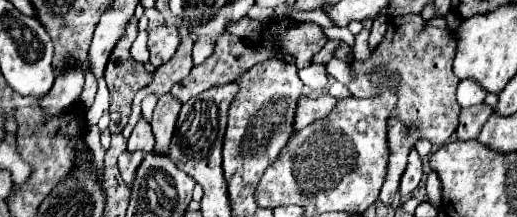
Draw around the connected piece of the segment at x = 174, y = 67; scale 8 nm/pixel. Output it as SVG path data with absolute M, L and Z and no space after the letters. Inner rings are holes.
M176 27L176 29L178 29L178 35L180 35L180 45L178 45L174 57L172 57L168 63L156 67L152 81L136 93L134 103L132 103L130 121L128 121L128 125L124 127L124 131L122 131L124 137L131 135L136 121L138 121L140 115L142 115L142 113L140 113L140 101L142 101L150 91L154 91L154 93L158 93L158 95L168 93L168 91L172 89L172 85L178 83L182 77L186 77L186 75L190 73L190 69L192 69L192 39L190 39L190 31L188 31L186 27Z

